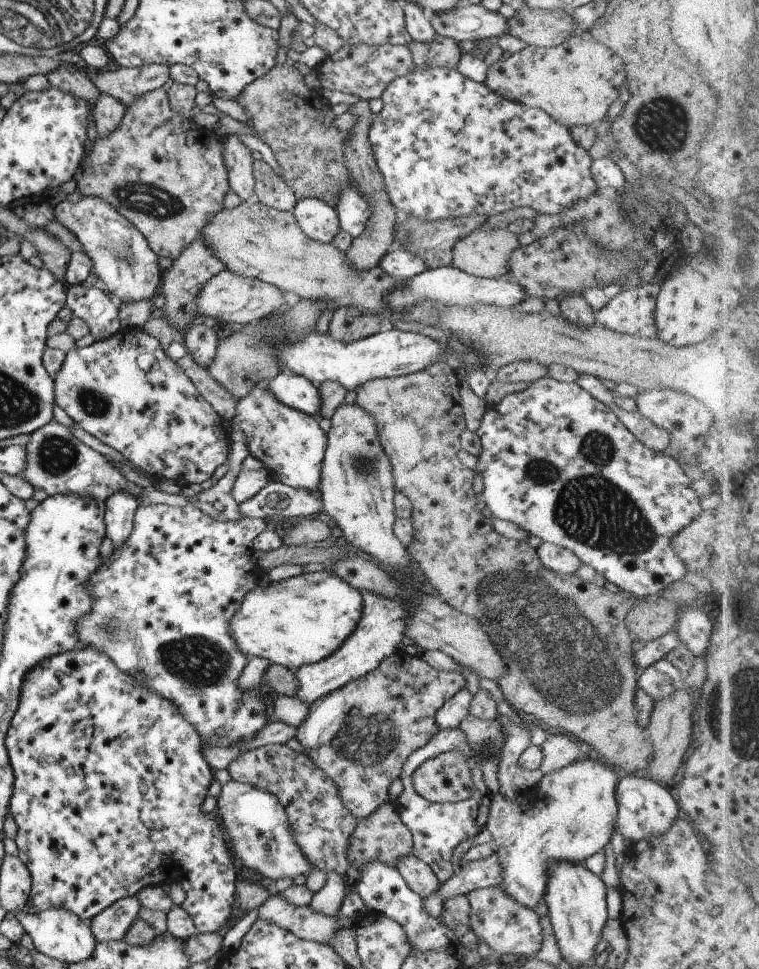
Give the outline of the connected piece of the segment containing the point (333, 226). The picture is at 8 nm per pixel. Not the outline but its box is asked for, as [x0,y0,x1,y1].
[291,198,340,243]

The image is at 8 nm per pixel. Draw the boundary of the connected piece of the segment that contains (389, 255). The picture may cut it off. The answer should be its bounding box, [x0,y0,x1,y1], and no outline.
[377,246,427,281]

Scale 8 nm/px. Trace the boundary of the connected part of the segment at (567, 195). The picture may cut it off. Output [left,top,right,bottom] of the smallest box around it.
[368,67,597,221]

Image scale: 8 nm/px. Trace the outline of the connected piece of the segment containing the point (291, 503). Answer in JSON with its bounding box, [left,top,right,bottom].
[238,482,322,519]

